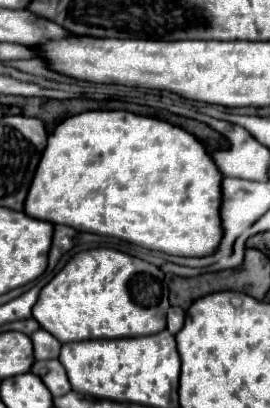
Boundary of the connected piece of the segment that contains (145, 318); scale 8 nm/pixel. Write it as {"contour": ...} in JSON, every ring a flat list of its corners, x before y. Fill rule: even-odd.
{"contour":[[96,248,76,254,42,288,32,314,44,330,56,336,62,344,66,344,66,342,96,340,96,338,130,338,130,336,158,334,166,330,166,308,158,308,162,304,168,304,168,286,164,282,164,274,160,268,144,260,138,260,138,268,136,268,132,256,110,248]]}

